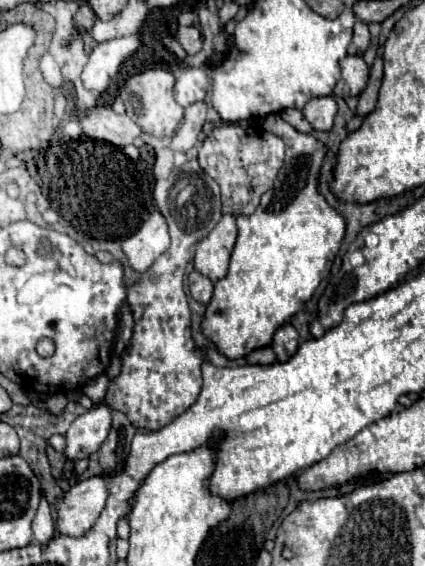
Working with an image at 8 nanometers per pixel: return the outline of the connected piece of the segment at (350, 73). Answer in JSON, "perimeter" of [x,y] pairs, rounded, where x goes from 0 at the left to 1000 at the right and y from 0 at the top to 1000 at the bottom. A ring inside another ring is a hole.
{"perimeter":[[[814,97],[800,108],[800,122],[805,136],[786,154],[786,168],[802,173],[842,168],[866,143],[866,115],[856,104],[847,97]]]}

